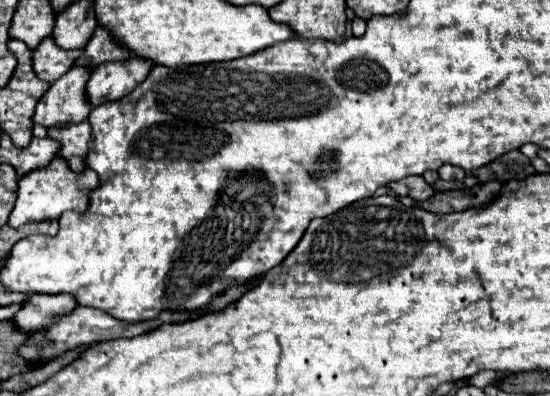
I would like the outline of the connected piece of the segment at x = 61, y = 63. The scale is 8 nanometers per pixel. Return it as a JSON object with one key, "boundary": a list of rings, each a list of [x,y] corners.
{"boundary":[[[48,36],[34,50],[32,66],[34,66],[34,72],[36,72],[36,76],[40,80],[54,82],[54,80],[58,80],[62,74],[66,74],[72,68],[74,60],[78,56],[80,56],[80,50],[62,50]]]}

